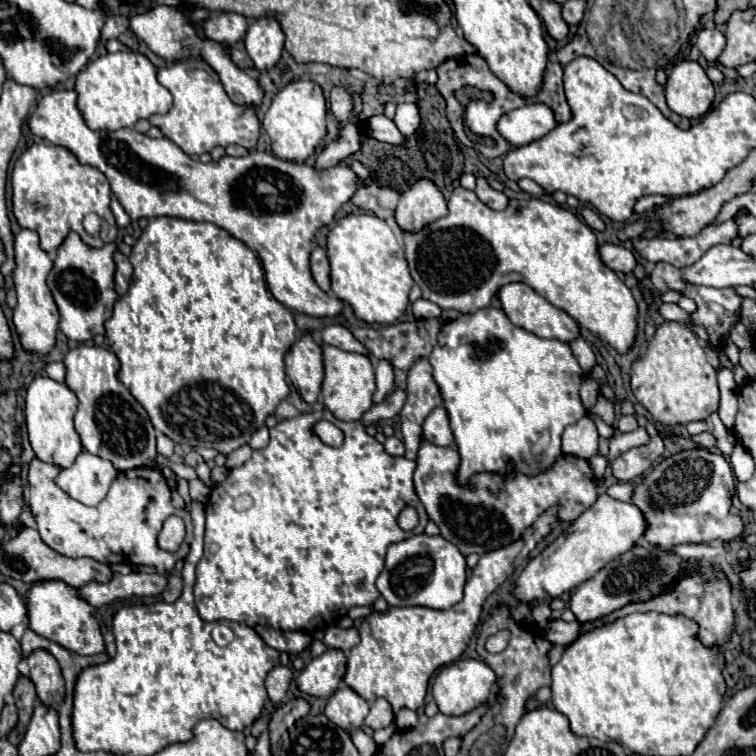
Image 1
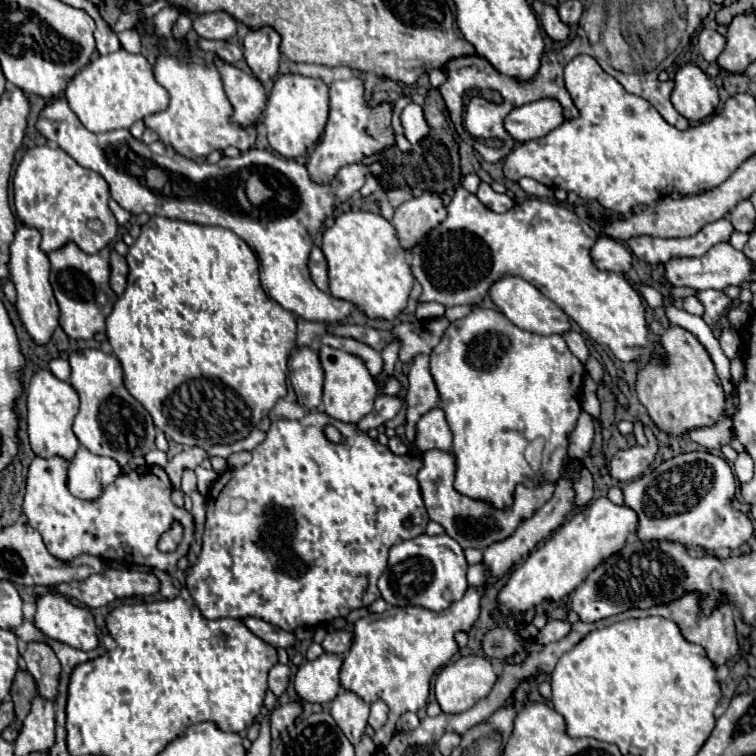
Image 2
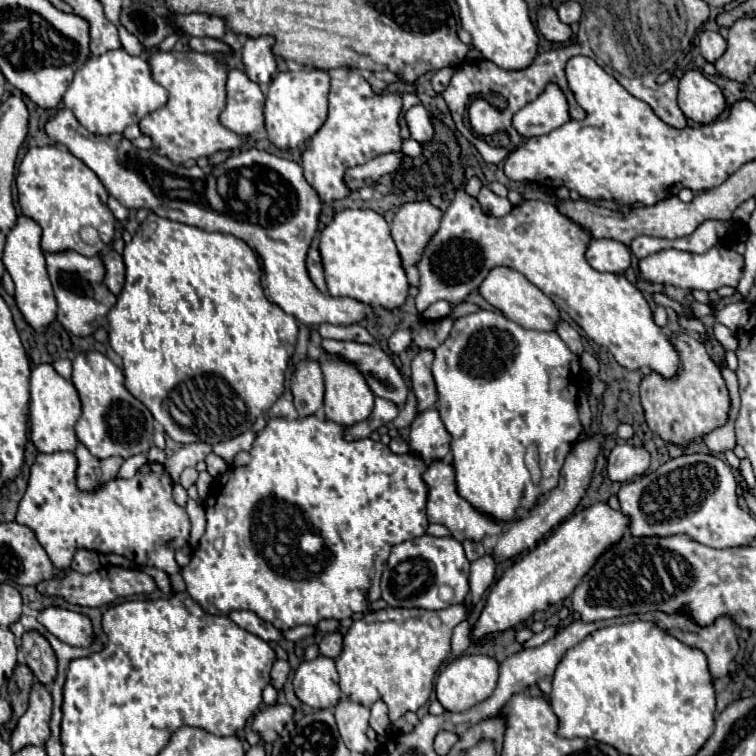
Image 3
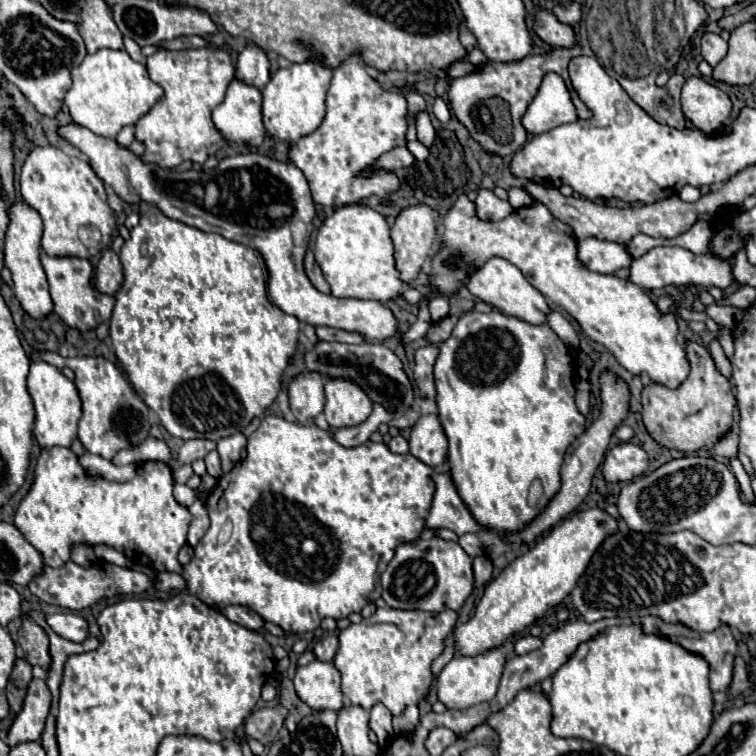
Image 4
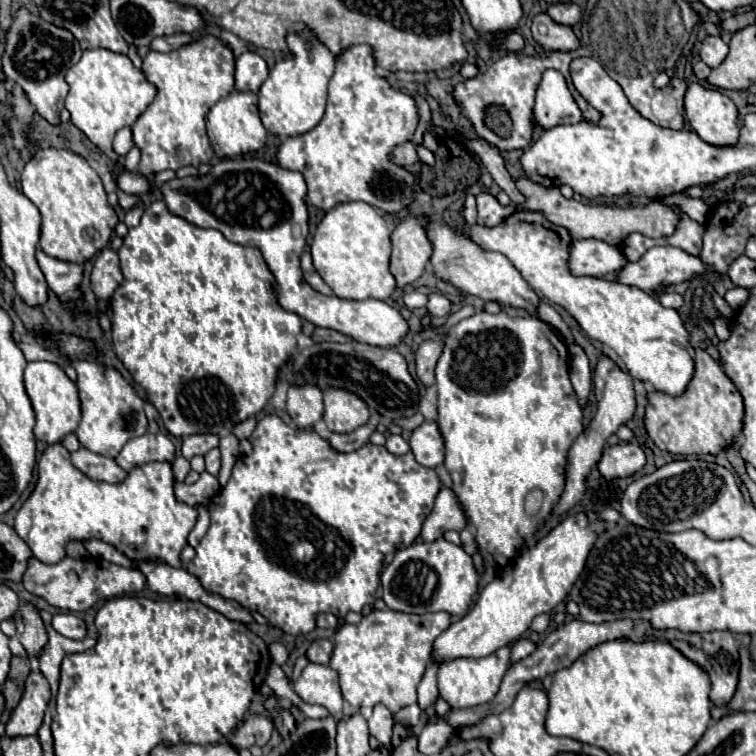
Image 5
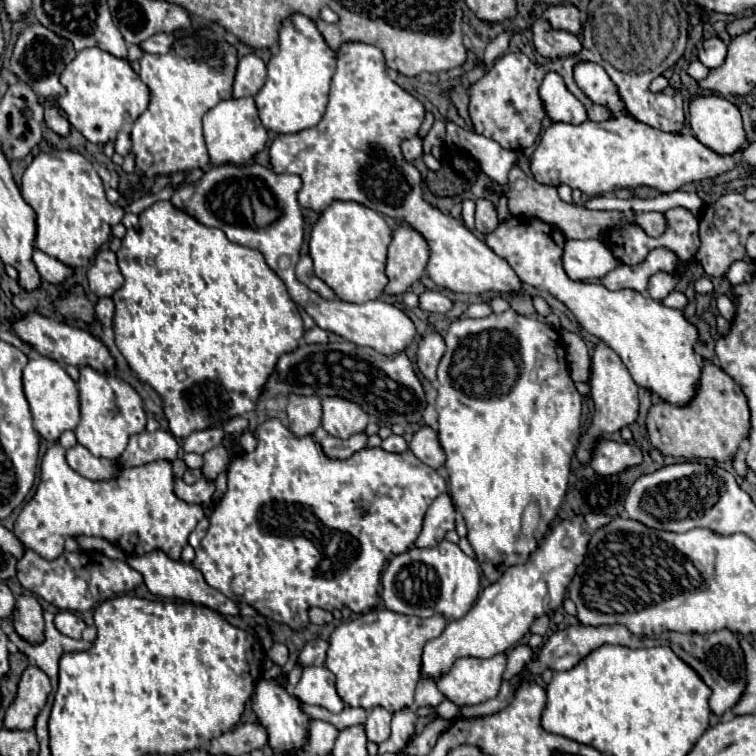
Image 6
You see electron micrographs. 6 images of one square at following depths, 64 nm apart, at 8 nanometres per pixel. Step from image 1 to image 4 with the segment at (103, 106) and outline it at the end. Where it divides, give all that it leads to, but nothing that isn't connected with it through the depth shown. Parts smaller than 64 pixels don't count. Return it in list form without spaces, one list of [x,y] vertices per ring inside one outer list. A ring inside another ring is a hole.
[[[98,50],[96,54],[86,54],[82,64],[72,68],[70,74],[72,88],[66,92],[64,104],[72,120],[104,138],[116,138],[124,126],[136,124],[162,96],[162,88],[148,78],[144,64],[134,62],[126,50]]]

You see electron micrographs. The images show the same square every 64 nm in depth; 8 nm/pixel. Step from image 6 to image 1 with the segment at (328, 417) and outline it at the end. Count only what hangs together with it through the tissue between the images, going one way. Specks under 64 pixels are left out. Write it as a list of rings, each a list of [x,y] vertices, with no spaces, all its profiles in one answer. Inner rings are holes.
[[[322,346],[324,352],[324,382],[322,382],[322,400],[324,406],[338,420],[360,420],[364,412],[372,408],[372,396],[376,390],[372,360],[364,354],[344,352],[336,346]]]

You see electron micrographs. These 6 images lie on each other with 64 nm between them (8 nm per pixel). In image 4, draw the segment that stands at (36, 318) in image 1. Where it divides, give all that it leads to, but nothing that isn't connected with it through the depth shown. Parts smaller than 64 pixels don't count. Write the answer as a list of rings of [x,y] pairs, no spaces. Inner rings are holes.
[[[14,200],[8,206],[8,218],[10,222],[4,240],[4,264],[12,272],[14,294],[30,316],[46,316],[48,312],[52,312],[52,298],[48,292],[48,280],[44,268],[40,264],[40,238],[42,238],[40,214],[24,200]]]

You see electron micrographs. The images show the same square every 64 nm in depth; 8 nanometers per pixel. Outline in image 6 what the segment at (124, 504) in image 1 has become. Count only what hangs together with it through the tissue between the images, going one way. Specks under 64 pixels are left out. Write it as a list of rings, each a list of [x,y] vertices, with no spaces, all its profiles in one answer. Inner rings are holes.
[[[56,442],[42,458],[42,478],[36,494],[22,508],[14,524],[14,534],[24,546],[32,548],[46,560],[54,560],[64,552],[64,540],[68,536],[86,534],[112,542],[128,556],[164,550],[172,560],[180,558],[190,532],[196,528],[198,520],[204,518],[204,512],[198,504],[188,504],[174,494],[174,472],[168,460],[118,468],[112,480],[88,480],[68,466],[64,454],[64,448]]]

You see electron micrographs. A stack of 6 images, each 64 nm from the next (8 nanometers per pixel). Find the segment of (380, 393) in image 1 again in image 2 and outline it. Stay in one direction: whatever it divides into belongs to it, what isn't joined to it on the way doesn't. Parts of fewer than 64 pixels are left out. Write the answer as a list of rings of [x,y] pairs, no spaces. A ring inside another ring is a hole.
[[[390,340],[388,346],[380,352],[384,360],[384,376],[392,376],[394,364],[398,362],[398,352],[400,352],[400,340]]]

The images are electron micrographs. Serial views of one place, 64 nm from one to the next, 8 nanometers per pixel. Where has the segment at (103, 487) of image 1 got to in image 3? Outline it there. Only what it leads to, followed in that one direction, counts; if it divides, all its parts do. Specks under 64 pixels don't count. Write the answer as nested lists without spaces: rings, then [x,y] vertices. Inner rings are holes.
[[[80,442],[76,446],[76,458],[78,458],[78,470],[76,470],[78,478],[76,480],[78,480],[78,488],[82,490],[96,488],[94,480],[100,484],[112,480],[124,462],[124,458],[120,456],[106,458],[106,460],[94,460],[94,456]]]

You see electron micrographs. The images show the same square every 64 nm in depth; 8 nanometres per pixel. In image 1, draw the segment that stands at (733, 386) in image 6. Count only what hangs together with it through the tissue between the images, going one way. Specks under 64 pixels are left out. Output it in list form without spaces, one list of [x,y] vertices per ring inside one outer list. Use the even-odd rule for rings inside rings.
[[[664,322],[658,326],[654,340],[648,344],[648,354],[632,364],[632,392],[654,420],[668,428],[704,422],[720,406],[716,368],[708,362],[706,350],[696,334],[680,322]]]

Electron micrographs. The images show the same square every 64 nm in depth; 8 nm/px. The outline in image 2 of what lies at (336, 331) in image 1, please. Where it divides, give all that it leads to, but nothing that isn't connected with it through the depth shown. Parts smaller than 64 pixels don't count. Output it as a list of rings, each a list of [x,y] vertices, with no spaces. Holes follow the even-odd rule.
[[[324,334],[324,336],[322,336],[322,344],[358,356],[358,358],[366,364],[366,368],[368,368],[370,376],[374,378],[374,382],[380,384],[380,374],[382,374],[382,370],[384,370],[384,360],[382,360],[382,356],[380,356],[380,352],[376,352],[374,348],[370,348],[368,344],[362,344],[362,342],[358,342],[358,340],[338,338],[338,336],[332,336],[332,334]]]

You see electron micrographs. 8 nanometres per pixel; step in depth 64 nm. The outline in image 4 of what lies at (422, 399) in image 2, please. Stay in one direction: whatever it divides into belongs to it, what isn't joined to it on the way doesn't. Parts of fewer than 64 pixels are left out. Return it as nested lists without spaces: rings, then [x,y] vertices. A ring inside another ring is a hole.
[[[426,344],[422,348],[416,350],[414,356],[414,380],[420,388],[422,394],[426,396],[434,396],[434,362],[438,358],[440,348],[436,344]]]

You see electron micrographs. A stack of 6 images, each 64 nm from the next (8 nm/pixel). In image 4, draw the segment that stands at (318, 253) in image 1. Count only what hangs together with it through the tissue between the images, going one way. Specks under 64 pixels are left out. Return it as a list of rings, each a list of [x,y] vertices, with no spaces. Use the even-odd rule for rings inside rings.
[[[308,250],[306,256],[304,256],[304,270],[306,270],[308,280],[310,280],[310,282],[320,290],[320,292],[330,294],[330,286],[328,286],[328,282],[324,280],[324,276],[322,276],[318,264],[314,262],[314,254],[312,254],[312,250]]]

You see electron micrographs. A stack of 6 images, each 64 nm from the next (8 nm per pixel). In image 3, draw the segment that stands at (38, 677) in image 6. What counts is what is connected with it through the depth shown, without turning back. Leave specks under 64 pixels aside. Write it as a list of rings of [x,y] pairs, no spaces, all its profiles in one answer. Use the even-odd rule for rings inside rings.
[[[36,682],[30,690],[30,704],[24,716],[18,720],[12,736],[10,736],[10,746],[14,752],[18,752],[24,746],[42,746],[48,736],[48,720],[52,714],[52,696],[50,690],[44,688],[44,684]]]

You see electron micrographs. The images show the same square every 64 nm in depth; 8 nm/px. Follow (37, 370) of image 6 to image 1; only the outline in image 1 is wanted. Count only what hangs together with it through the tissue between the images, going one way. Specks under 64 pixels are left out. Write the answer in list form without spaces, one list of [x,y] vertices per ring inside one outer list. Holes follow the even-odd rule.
[[[36,376],[30,382],[26,392],[26,424],[32,450],[40,460],[68,468],[74,462],[74,458],[82,452],[80,436],[76,434],[72,424],[76,408],[78,408],[78,398],[66,384],[60,384],[48,376]]]

